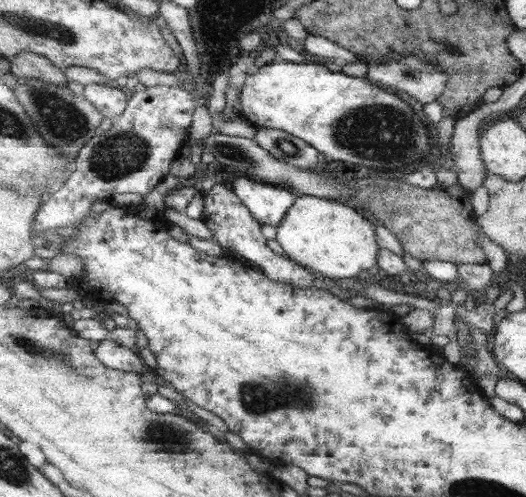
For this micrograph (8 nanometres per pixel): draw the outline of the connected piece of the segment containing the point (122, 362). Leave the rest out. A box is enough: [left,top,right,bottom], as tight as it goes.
[96,339,146,372]

